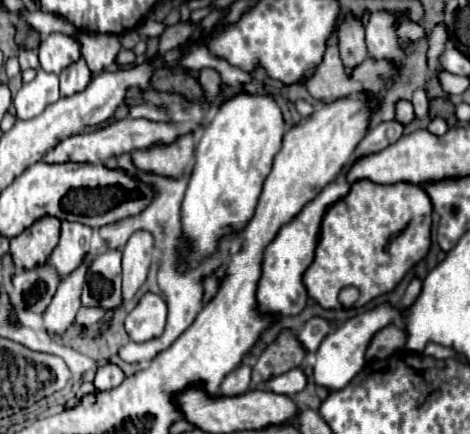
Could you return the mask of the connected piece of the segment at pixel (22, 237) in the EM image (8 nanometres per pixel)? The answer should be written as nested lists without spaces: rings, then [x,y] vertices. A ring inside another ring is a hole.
[[[45,216],[37,220],[31,228],[11,240],[11,256],[15,266],[19,264],[25,270],[33,270],[33,266],[41,266],[49,262],[53,248],[57,246],[61,232],[61,222],[53,216]]]

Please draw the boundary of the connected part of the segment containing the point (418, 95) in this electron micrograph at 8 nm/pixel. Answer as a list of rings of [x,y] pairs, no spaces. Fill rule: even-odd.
[[[425,88],[415,90],[415,94],[413,94],[413,108],[415,108],[415,114],[417,114],[419,118],[427,114],[427,108],[429,108],[429,98],[427,98],[427,90],[425,90]]]

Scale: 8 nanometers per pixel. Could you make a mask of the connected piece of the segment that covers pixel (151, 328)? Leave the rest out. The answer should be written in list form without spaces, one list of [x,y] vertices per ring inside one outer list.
[[[147,292],[129,312],[125,330],[133,342],[145,342],[161,336],[165,330],[165,302],[161,296]]]

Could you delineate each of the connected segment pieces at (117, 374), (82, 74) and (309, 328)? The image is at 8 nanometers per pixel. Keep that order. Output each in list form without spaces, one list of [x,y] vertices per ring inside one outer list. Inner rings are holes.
[[[109,362],[109,364],[97,368],[93,384],[95,384],[97,390],[111,390],[111,388],[119,386],[123,382],[123,378],[125,378],[123,370],[119,366],[115,366],[115,364]]]
[[[81,56],[77,62],[73,62],[69,68],[65,68],[61,74],[61,96],[71,96],[75,92],[81,92],[91,82],[91,70]]]
[[[315,316],[315,318],[311,318],[311,320],[303,326],[303,330],[299,332],[297,338],[299,338],[299,342],[305,346],[305,350],[315,352],[315,350],[321,346],[323,338],[325,338],[329,332],[331,332],[331,322],[325,320],[325,318]]]

